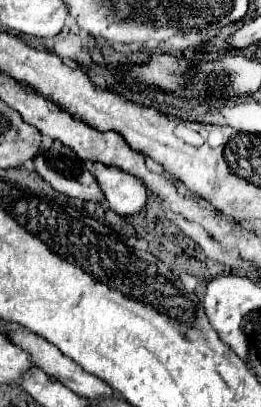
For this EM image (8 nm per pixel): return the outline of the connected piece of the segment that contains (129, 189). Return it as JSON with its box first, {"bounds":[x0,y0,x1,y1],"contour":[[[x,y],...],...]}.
{"bounds":[95,164,149,216],"contour":[[[95,164],[95,176],[113,212],[121,216],[135,216],[145,208],[149,194],[137,176],[105,164]]]}

